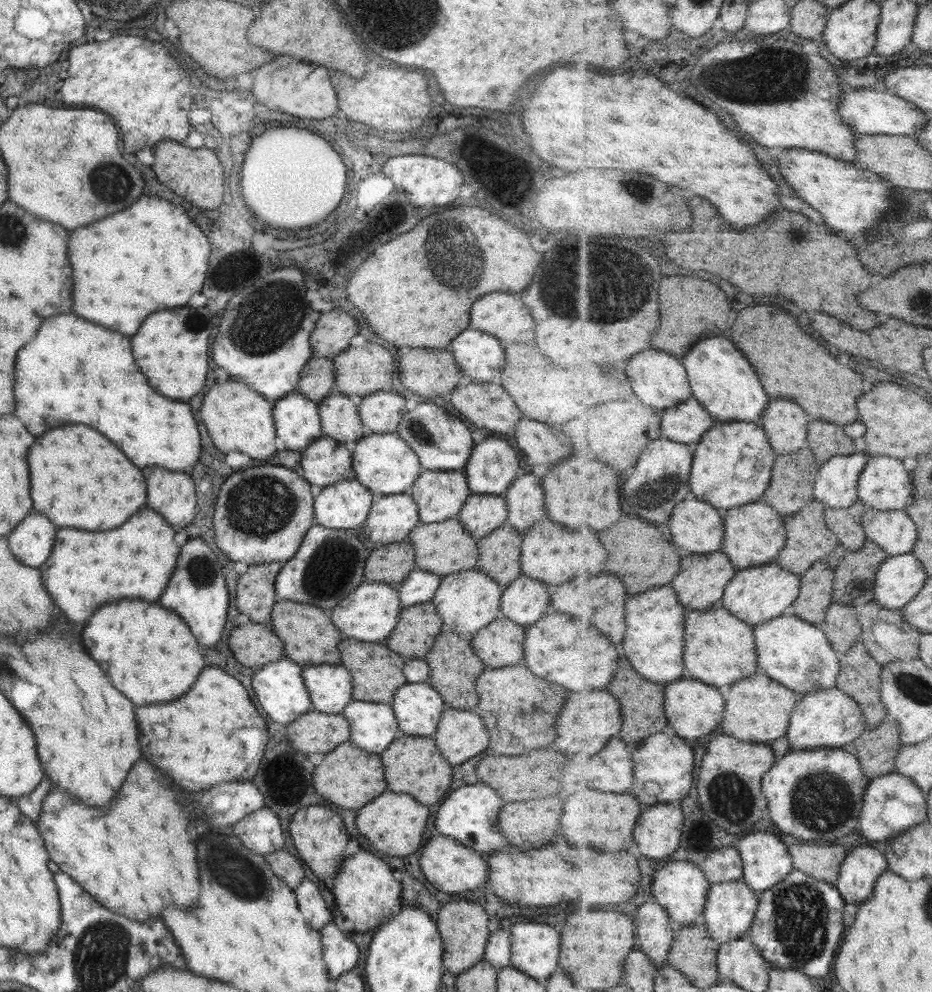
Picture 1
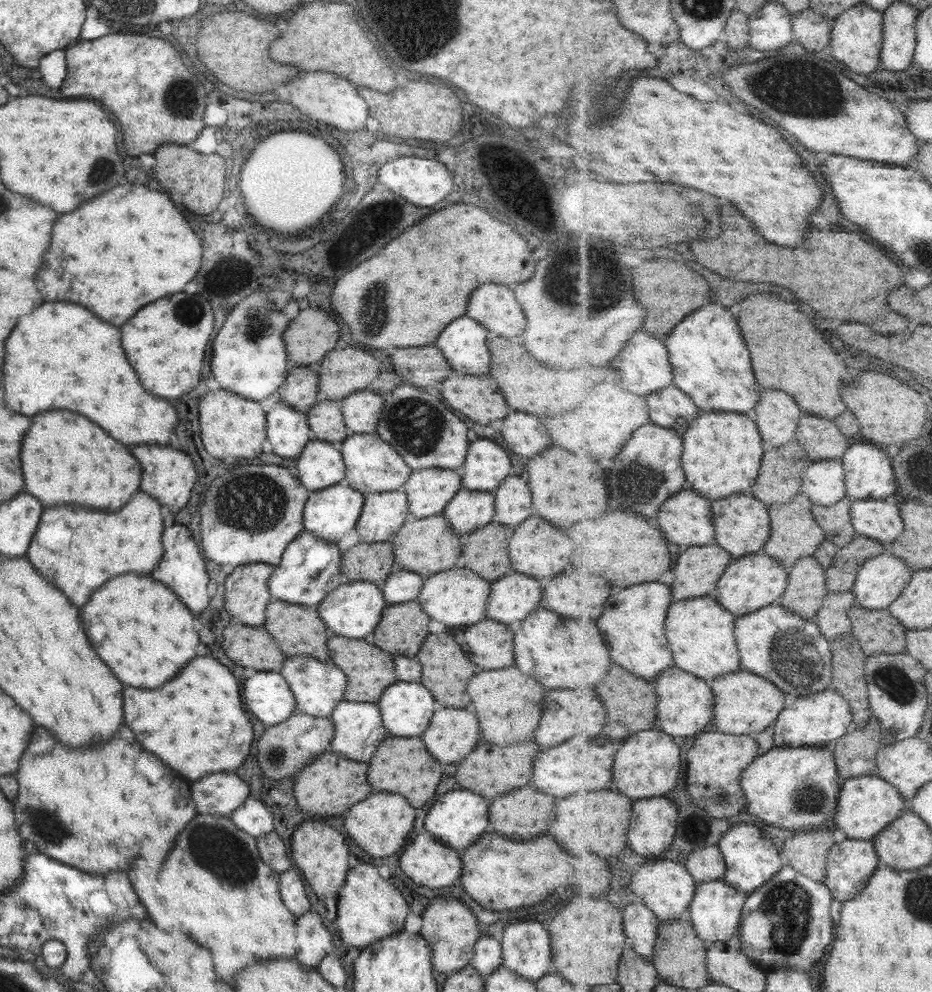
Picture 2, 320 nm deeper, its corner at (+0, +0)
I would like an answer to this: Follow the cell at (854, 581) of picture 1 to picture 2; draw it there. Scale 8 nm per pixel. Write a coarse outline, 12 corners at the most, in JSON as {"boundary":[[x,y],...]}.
{"boundary":[[857,534],[826,569],[828,590],[852,591],[881,541]]}

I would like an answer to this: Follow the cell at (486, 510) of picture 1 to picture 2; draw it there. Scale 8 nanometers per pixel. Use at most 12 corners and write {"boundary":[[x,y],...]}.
{"boundary":[[460,488],[443,517],[462,539],[493,522],[493,492]]}

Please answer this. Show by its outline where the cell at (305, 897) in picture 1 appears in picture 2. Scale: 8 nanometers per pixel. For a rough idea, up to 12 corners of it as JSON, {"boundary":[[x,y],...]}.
{"boundary":[[292,869],[279,874],[281,902],[296,918],[311,910]]}

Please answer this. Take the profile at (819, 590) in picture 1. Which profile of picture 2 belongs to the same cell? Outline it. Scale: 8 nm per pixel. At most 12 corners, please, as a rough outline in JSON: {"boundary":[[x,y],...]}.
{"boundary":[[815,556],[798,560],[774,603],[816,620],[830,592]]}

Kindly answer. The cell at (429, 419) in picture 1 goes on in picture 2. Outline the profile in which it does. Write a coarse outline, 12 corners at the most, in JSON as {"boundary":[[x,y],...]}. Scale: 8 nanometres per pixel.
{"boundary":[[413,386],[383,393],[375,431],[411,471],[460,471],[465,424]]}

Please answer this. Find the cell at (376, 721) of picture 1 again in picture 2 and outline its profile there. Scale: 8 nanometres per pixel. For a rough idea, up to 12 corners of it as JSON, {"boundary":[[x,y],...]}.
{"boundary":[[341,700],[330,750],[367,762],[385,734],[374,703]]}

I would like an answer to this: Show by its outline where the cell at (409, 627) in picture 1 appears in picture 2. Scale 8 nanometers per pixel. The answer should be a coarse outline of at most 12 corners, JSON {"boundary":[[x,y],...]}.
{"boundary":[[417,602],[383,608],[373,644],[411,656],[430,618]]}

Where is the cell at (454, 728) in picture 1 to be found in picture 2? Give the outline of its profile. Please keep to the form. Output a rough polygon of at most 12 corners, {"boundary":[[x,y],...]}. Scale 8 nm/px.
{"boundary":[[435,708],[421,736],[443,764],[463,760],[480,737],[473,712]]}

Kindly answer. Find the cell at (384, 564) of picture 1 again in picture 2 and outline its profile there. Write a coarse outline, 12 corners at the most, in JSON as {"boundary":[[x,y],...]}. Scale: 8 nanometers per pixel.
{"boundary":[[389,542],[353,544],[342,579],[380,585],[395,568]]}

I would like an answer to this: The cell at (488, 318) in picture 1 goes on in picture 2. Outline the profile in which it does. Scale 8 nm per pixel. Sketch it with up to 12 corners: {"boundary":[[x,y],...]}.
{"boundary":[[477,286],[465,314],[497,336],[521,336],[507,286]]}

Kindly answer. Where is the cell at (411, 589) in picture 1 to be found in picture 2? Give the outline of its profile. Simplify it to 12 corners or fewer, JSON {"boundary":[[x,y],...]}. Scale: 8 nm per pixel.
{"boundary":[[395,567],[380,584],[386,604],[417,598],[417,574]]}

